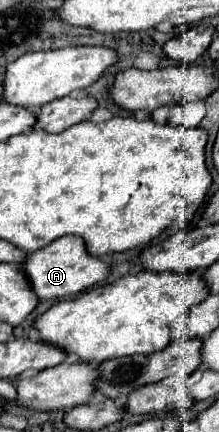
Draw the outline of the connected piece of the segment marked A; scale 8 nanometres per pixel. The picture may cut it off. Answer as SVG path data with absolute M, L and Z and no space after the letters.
M66 235L30 253L24 263L24 271L30 277L32 289L40 299L60 299L60 297L76 295L92 285L102 283L110 273L110 263L106 259L90 255L82 237Z

